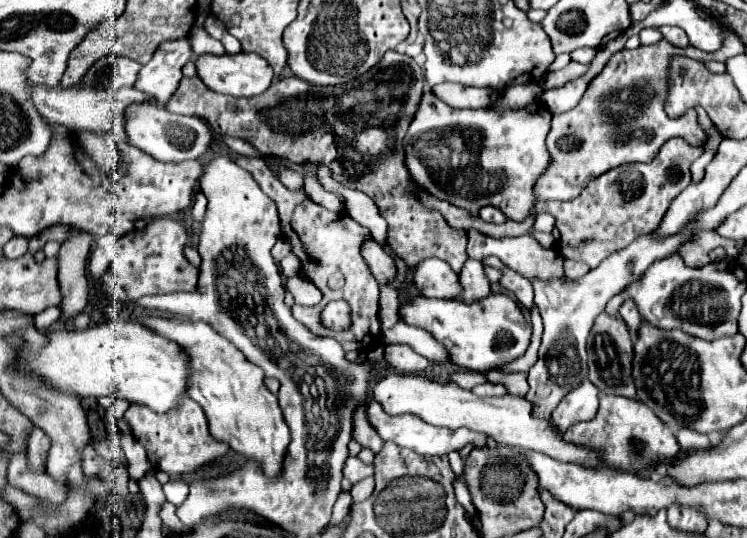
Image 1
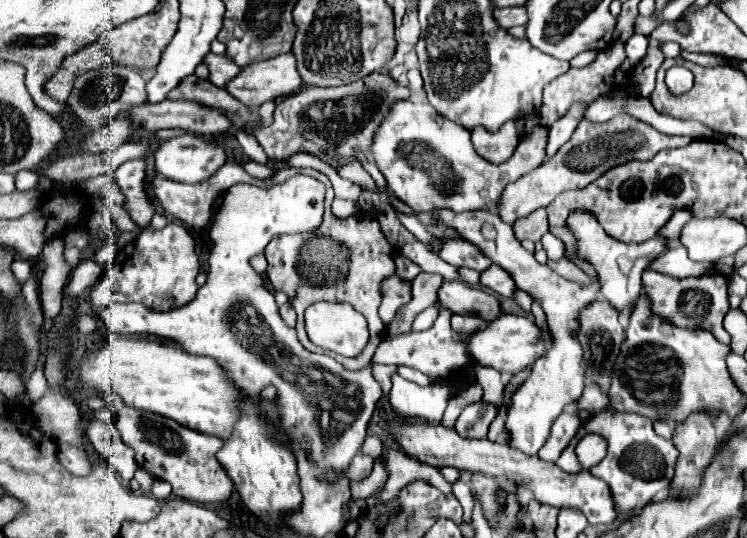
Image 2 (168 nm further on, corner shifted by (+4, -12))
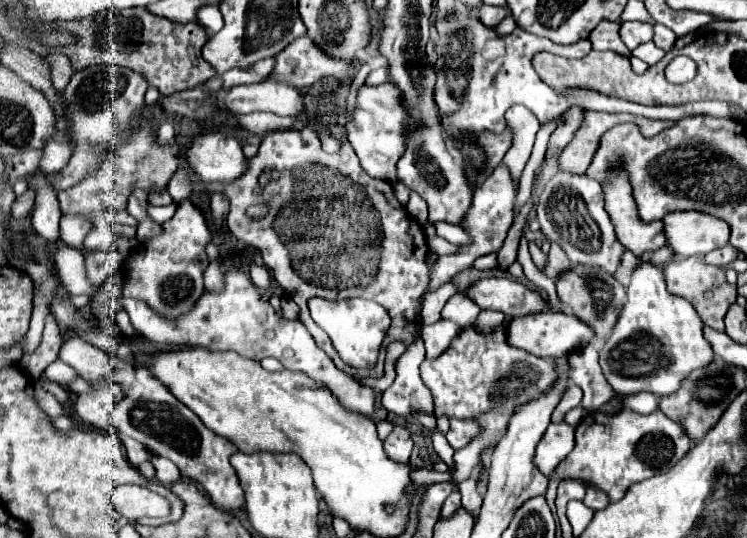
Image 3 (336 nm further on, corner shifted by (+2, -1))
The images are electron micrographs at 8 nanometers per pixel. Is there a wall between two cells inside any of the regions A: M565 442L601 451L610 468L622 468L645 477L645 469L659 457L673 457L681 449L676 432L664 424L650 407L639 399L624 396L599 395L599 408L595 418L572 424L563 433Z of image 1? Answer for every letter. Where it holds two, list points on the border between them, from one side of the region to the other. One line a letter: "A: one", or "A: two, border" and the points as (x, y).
A: one

